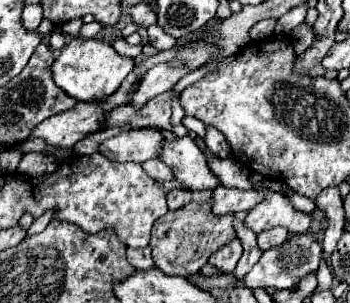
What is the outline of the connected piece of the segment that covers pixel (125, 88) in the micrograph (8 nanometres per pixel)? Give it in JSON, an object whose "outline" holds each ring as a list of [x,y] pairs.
{"outline":[[[170,49],[170,51],[160,51],[160,53],[154,55],[154,57],[144,59],[144,61],[130,73],[130,77],[126,77],[126,81],[120,85],[120,89],[118,89],[114,95],[110,95],[106,101],[86,101],[86,103],[78,103],[74,109],[70,109],[70,111],[66,111],[66,113],[58,113],[58,117],[48,117],[46,121],[42,121],[42,125],[38,125],[38,129],[34,129],[32,137],[42,137],[46,143],[56,145],[56,147],[60,147],[62,151],[72,151],[72,147],[74,147],[82,137],[104,129],[106,119],[108,119],[108,113],[110,113],[112,109],[116,109],[116,107],[122,107],[122,105],[128,103],[130,91],[138,85],[138,81],[142,81],[142,77],[146,75],[146,71],[148,71],[150,67],[158,65],[158,63],[172,63],[174,57],[176,57],[176,51]]]}

